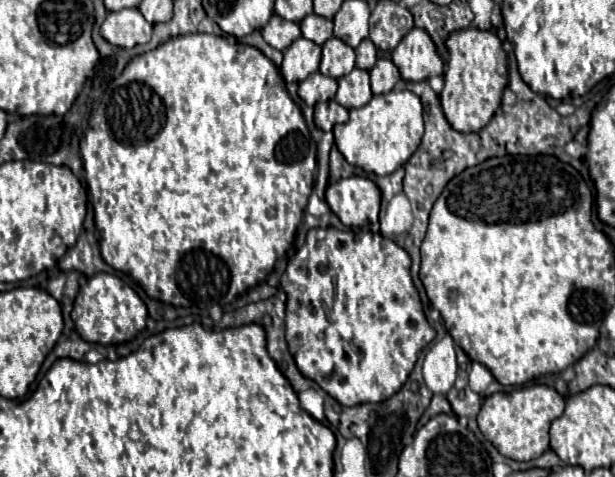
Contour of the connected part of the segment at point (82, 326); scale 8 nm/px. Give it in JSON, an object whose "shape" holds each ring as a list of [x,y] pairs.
{"shape":[[[99,272],[99,274],[87,278],[85,286],[79,290],[79,294],[73,302],[71,318],[75,322],[77,334],[85,342],[115,346],[115,344],[129,342],[131,338],[137,336],[137,332],[141,332],[145,328],[147,308],[141,302],[141,298],[121,278],[107,274],[107,272]]]}

